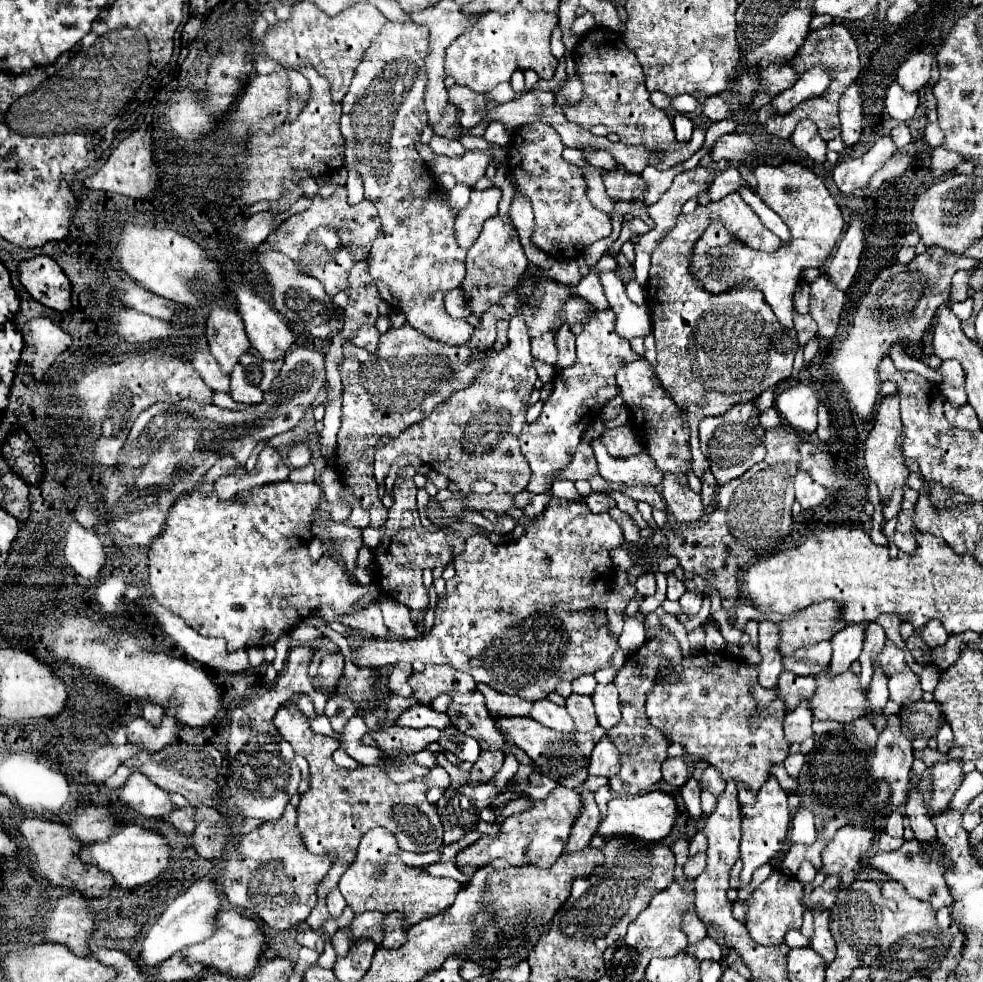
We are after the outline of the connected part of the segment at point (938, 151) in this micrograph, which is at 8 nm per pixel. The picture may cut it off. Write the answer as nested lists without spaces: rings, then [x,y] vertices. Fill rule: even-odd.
[[[933,148],[931,152],[931,172],[933,176],[941,176],[945,172],[951,172],[955,170],[957,164],[961,164],[965,158],[957,152],[951,152],[951,150],[945,150],[945,148]]]

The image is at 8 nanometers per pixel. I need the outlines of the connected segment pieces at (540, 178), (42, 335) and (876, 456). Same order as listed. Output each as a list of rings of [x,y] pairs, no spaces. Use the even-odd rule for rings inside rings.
[[[543,120],[519,126],[509,142],[509,180],[531,202],[535,212],[531,244],[557,260],[577,258],[587,244],[611,234],[611,217],[589,202],[585,178],[575,164],[563,160],[563,148],[557,130]]]
[[[29,318],[27,320],[29,336],[33,338],[33,378],[43,378],[45,370],[55,362],[55,358],[71,346],[71,336],[55,326],[49,318]]]
[[[897,394],[883,398],[881,406],[877,408],[875,424],[871,434],[867,436],[867,448],[865,448],[865,466],[869,472],[869,480],[877,484],[879,494],[881,494],[881,510],[883,518],[893,518],[899,514],[901,508],[901,488],[909,476],[905,468],[905,460],[899,452],[899,442],[901,442],[901,418],[899,418],[899,400]]]

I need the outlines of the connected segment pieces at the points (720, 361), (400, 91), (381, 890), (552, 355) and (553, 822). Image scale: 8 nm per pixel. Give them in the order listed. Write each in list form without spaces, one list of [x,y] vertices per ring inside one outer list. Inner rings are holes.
[[[733,192],[709,206],[697,206],[691,214],[681,214],[673,230],[653,250],[647,306],[653,314],[653,336],[657,340],[657,378],[685,412],[691,428],[691,468],[699,478],[709,468],[707,458],[699,450],[701,420],[721,416],[733,404],[755,402],[763,390],[785,382],[793,372],[793,356],[799,348],[797,332],[781,328],[761,292],[745,286],[713,296],[689,274],[693,244],[713,218],[721,220],[731,236],[749,248],[773,252],[781,246],[781,240],[751,212],[751,206],[745,204],[739,192]]]
[[[387,22],[381,34],[373,40],[365,52],[365,60],[357,66],[351,80],[349,92],[343,98],[341,134],[345,138],[345,168],[353,168],[361,174],[365,184],[365,200],[369,200],[381,218],[383,236],[373,242],[369,256],[369,274],[373,276],[379,296],[397,312],[407,316],[407,322],[421,330],[425,336],[437,338],[445,344],[465,344],[473,334],[473,328],[465,320],[455,320],[445,312],[443,296],[451,288],[459,288],[465,276],[465,254],[455,240],[455,214],[445,206],[445,194],[435,184],[431,172],[423,164],[415,140],[421,128],[427,124],[425,114],[425,88],[427,88],[427,68],[425,54],[429,50],[429,28],[417,26],[413,22]]]
[[[373,828],[361,838],[357,858],[341,876],[339,890],[357,916],[367,910],[399,912],[403,914],[403,930],[409,930],[411,926],[415,926],[415,922],[437,916],[439,912],[449,908],[457,892],[461,890],[461,882],[453,878],[431,876],[423,868],[403,864],[399,858],[399,846],[395,836],[385,828]]]
[[[545,332],[531,342],[531,352],[535,360],[541,360],[545,364],[555,364],[557,360],[557,350],[555,350],[555,334]]]
[[[559,786],[555,788],[545,800],[535,800],[535,804],[515,816],[509,816],[501,824],[501,832],[495,836],[483,836],[475,844],[467,846],[463,852],[457,854],[455,864],[457,868],[463,864],[475,864],[475,866],[487,866],[495,858],[505,858],[513,866],[521,864],[537,864],[541,868],[549,868],[563,852],[569,838],[569,830],[573,820],[577,818],[581,810],[579,792]]]

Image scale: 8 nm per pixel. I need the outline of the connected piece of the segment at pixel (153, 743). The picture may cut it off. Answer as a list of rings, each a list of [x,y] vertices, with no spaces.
[[[169,708],[163,716],[163,724],[159,728],[151,728],[143,718],[135,718],[127,724],[127,740],[131,744],[141,746],[147,754],[163,750],[171,742],[177,740],[177,720],[173,708]]]

